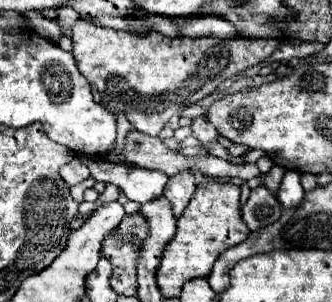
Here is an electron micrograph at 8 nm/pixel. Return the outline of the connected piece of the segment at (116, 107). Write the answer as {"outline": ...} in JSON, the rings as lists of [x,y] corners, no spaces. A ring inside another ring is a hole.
{"outline":[[[78,20],[72,26],[72,54],[76,64],[80,64],[80,74],[90,82],[94,100],[114,114],[124,114],[130,124],[144,134],[158,136],[164,124],[172,114],[180,112],[186,106],[198,104],[202,98],[212,94],[220,82],[232,78],[240,70],[246,70],[266,56],[270,56],[280,46],[278,40],[218,40],[218,38],[168,38],[160,32],[150,32],[148,36],[136,36],[124,30],[112,30],[94,26],[92,22]]]}

